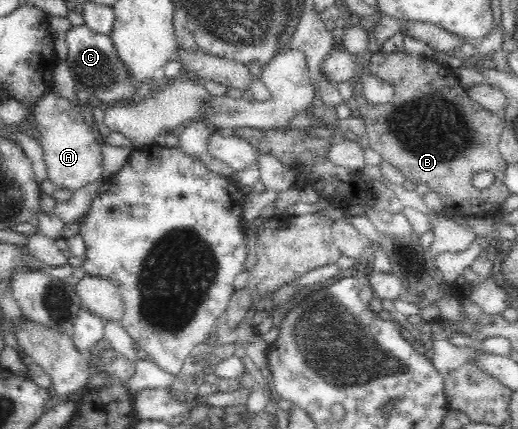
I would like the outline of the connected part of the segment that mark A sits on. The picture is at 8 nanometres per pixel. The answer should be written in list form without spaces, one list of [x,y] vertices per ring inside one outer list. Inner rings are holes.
[[[52,90],[34,104],[32,110],[32,116],[37,125],[36,130],[38,130],[34,135],[42,148],[47,179],[57,189],[73,192],[96,180],[103,180],[103,147],[98,145],[90,126],[85,123],[81,113],[82,107],[83,105],[79,102],[68,101]]]

